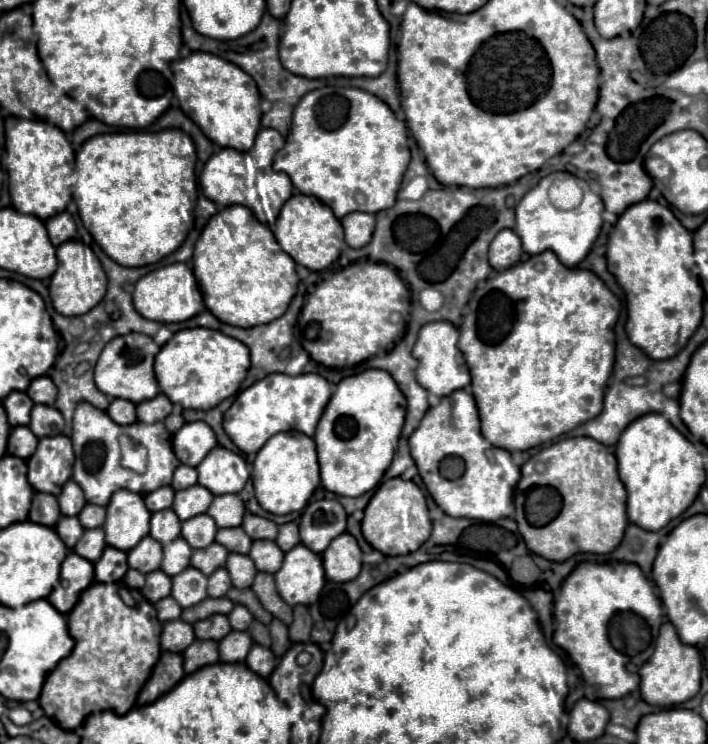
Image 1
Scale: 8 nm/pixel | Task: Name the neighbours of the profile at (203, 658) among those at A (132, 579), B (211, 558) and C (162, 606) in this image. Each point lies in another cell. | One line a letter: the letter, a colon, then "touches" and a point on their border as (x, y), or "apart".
A: apart
B: apart
C: apart

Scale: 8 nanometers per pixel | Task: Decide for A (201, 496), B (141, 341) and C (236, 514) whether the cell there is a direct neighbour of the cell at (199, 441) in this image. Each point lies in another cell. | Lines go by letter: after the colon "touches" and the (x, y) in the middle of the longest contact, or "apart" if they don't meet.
A: apart
B: apart
C: apart

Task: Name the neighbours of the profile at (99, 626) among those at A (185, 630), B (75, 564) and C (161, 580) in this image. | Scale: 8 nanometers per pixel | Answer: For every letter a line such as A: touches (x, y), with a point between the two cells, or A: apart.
A: touches (159, 638)
B: touches (78, 598)
C: touches (146, 597)

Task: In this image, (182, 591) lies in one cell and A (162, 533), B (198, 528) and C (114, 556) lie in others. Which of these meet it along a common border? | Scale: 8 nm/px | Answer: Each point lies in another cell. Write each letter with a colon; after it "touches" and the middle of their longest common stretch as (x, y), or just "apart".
A: apart
B: apart
C: apart

